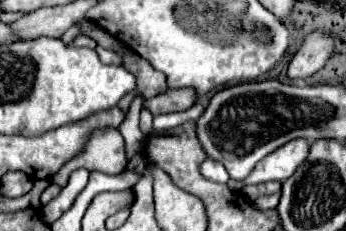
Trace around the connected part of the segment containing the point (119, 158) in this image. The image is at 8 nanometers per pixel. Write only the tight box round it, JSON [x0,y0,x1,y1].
[51,128,127,186]

